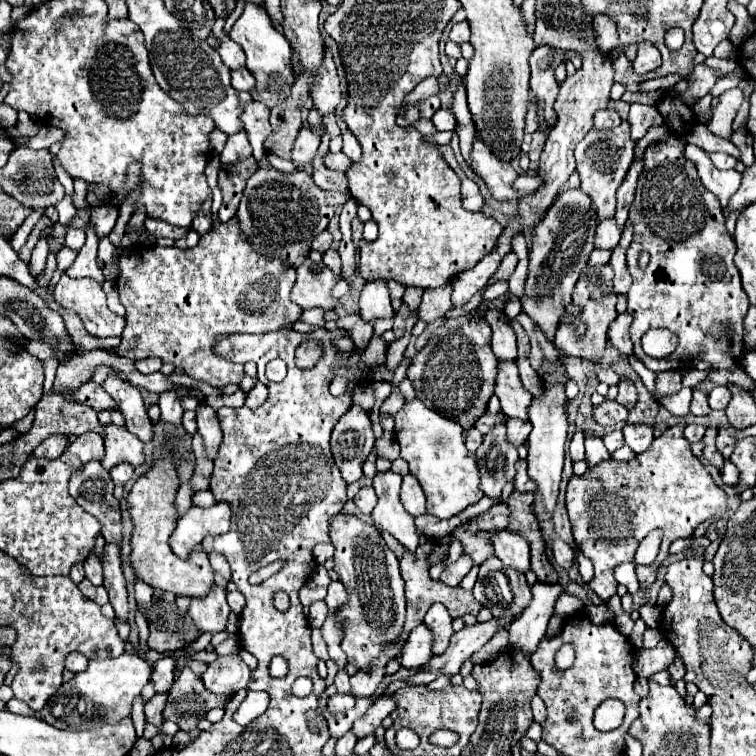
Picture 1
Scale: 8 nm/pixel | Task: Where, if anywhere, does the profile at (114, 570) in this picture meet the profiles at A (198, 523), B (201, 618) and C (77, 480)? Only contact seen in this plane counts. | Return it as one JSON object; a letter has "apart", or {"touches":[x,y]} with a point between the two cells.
{"A":"apart","B":"apart","C":{"touches":[113,543]}}

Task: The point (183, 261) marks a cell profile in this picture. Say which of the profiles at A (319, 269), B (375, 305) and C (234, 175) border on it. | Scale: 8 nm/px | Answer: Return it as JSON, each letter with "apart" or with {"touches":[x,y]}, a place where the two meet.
{"A":{"touches":[291,291]},"B":"apart","C":{"touches":[227,221]}}

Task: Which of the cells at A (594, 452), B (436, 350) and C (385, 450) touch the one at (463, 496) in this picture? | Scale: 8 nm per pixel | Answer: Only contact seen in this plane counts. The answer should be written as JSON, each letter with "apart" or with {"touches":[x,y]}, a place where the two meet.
{"A":"apart","B":{"touches":[441,414]},"C":{"touches":[397,442]}}

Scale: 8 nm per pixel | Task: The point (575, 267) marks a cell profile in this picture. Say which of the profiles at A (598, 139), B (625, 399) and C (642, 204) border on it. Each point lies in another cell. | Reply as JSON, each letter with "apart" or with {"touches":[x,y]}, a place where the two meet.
{"A":{"touches":[591,202]},"B":"apart","C":"apart"}

